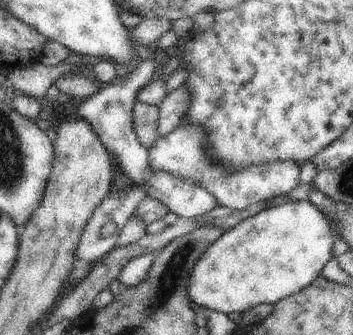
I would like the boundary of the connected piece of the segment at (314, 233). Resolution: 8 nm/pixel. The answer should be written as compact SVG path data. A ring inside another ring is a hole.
M292 201L270 207L249 219L244 219L226 231L192 266L187 282L187 299L195 307L202 307L223 315L246 312L258 304L273 304L304 290L333 258L335 238L332 220L310 201Z

